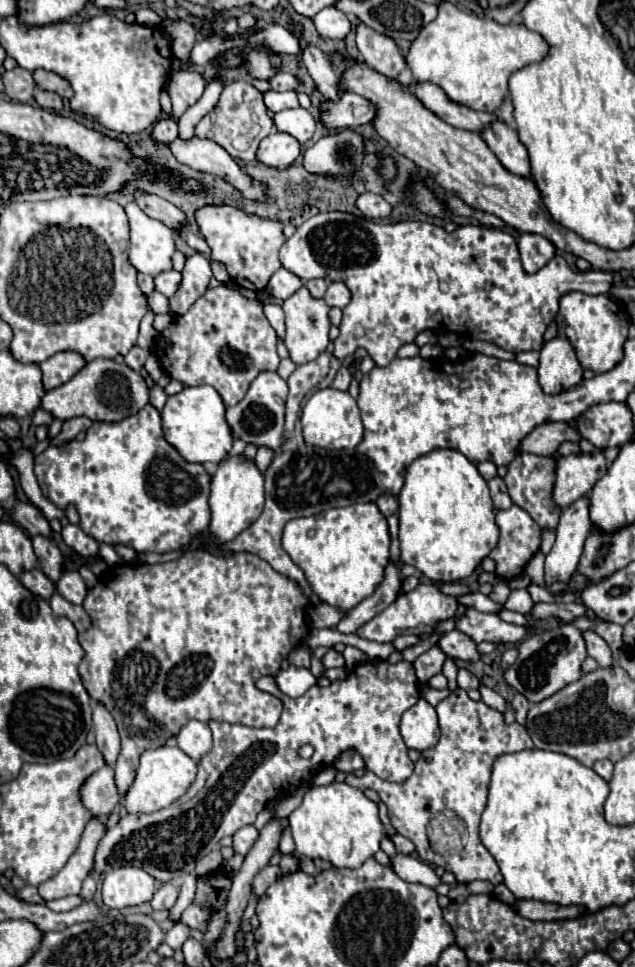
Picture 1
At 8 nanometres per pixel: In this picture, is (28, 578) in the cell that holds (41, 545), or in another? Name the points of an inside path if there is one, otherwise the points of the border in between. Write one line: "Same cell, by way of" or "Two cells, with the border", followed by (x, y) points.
Two cells, with the border (38, 567), (56, 585)

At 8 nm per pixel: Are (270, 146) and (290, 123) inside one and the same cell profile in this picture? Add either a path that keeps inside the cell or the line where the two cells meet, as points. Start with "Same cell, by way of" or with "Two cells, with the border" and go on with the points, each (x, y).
Two cells, with the border (274, 130), (290, 134), (290, 136), (296, 138), (296, 140), (298, 140), (298, 142), (301, 145)

